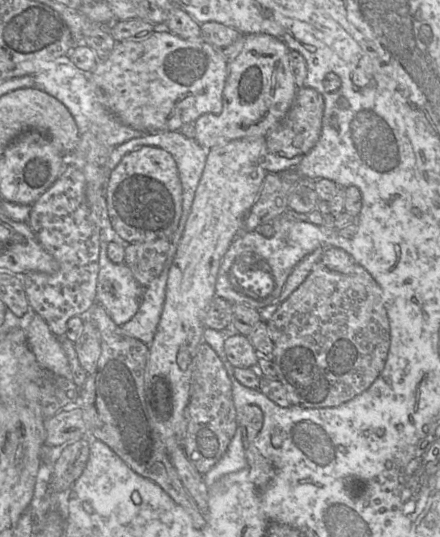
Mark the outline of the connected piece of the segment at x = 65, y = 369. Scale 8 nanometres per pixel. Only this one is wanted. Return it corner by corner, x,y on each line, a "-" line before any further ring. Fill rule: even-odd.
35,313
24,332
26,343
39,365
56,375
72,379
64,350
41,316

